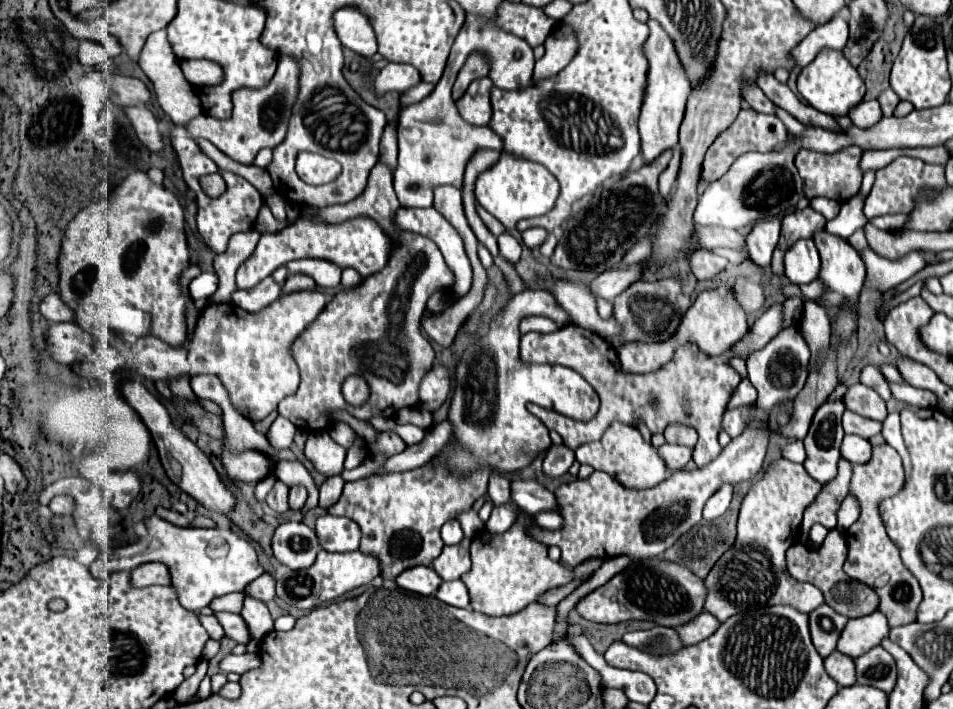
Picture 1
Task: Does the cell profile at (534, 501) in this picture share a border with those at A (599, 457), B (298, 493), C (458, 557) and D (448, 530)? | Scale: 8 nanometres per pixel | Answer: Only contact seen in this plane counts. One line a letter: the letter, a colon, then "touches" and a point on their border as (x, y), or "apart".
A: apart
B: apart
C: apart
D: apart

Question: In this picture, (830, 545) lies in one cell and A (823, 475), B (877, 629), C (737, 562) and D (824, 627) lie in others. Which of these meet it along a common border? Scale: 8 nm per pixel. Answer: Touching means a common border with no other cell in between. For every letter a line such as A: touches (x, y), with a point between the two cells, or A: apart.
A: apart
B: touches (862, 615)
C: touches (799, 579)
D: touches (835, 611)

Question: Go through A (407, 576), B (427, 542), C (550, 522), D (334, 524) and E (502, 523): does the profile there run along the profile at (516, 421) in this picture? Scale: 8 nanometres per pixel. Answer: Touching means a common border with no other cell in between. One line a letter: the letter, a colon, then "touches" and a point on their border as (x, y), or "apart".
A: apart
B: touches (460, 474)
C: apart
D: apart
E: apart

